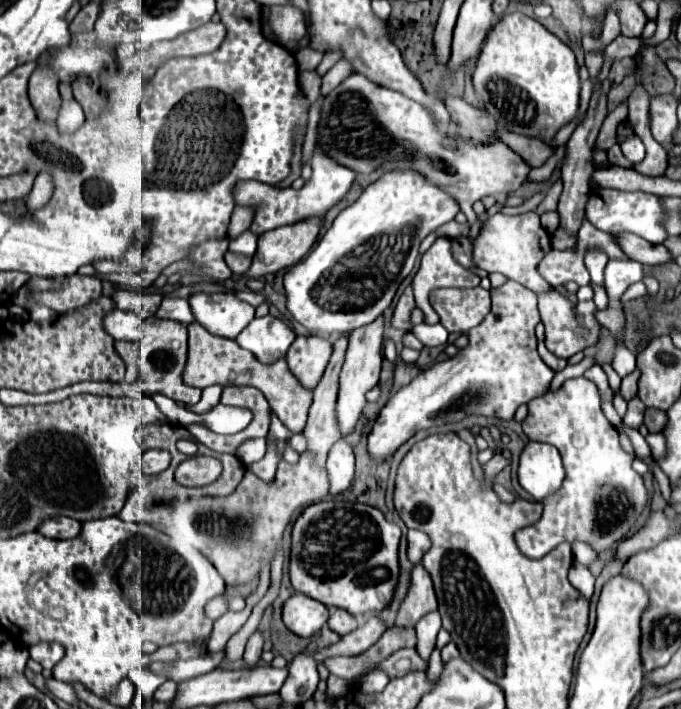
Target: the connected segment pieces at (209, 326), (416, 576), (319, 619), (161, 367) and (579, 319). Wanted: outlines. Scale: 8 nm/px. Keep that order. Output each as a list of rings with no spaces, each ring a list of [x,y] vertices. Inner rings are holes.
[[[192,294],[190,308],[208,332],[224,338],[236,338],[254,318],[254,308],[248,302],[230,294]]]
[[[416,564],[412,572],[412,588],[408,598],[400,606],[396,626],[414,628],[418,620],[430,612],[436,612],[436,594],[432,588],[432,580],[430,574],[424,570],[424,566]]]
[[[294,594],[282,610],[282,618],[286,628],[290,628],[296,636],[314,636],[328,622],[330,610],[328,606],[304,596]]]
[[[148,318],[144,322],[144,338],[140,343],[116,341],[115,349],[123,359],[125,364],[125,376],[121,382],[112,382],[112,396],[128,396],[130,392],[134,392],[134,386],[138,384],[140,394],[138,396],[128,396],[134,402],[142,403],[142,398],[151,398],[156,392],[180,402],[180,404],[196,404],[202,396],[202,390],[198,388],[188,388],[182,382],[182,370],[184,370],[184,362],[186,362],[186,328],[184,324],[176,324],[174,320],[160,320],[160,318]],[[137,349],[137,357],[130,352]],[[128,351],[130,353],[128,353]],[[127,365],[135,365],[138,369],[138,377],[135,380],[135,368],[129,368]]]
[[[556,290],[548,292],[548,296],[538,296],[538,310],[542,316],[542,324],[546,326],[546,348],[558,358],[570,358],[572,354],[584,350],[594,344],[594,330],[600,330],[600,324],[594,318],[594,302],[578,302],[572,304],[568,298],[558,294]]]

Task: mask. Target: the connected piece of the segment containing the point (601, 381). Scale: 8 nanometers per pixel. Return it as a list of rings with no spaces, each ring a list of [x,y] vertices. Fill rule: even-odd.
[[[594,365],[591,368],[588,368],[588,370],[584,372],[584,377],[593,381],[597,385],[599,391],[603,391],[602,400],[613,400],[614,393],[609,386],[607,375],[601,366]]]

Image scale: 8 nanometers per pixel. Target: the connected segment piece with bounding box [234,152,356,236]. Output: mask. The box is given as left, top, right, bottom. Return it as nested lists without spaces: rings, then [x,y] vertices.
[[[314,152],[312,164],[314,164],[314,174],[300,190],[276,188],[276,186],[258,182],[258,180],[240,180],[234,186],[236,204],[254,210],[254,218],[250,224],[252,234],[260,236],[260,234],[280,228],[280,226],[298,224],[308,218],[322,218],[332,206],[336,206],[348,194],[348,190],[352,188],[352,184],[356,180],[356,172],[352,172],[348,168],[340,168],[340,164],[332,164],[332,160],[328,160],[328,156],[320,156],[320,152]]]

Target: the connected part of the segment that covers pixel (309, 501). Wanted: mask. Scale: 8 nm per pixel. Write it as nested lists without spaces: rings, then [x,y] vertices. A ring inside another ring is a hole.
[[[300,454],[300,462],[296,466],[282,460],[272,484],[264,484],[250,472],[245,477],[236,492],[226,498],[206,496],[200,500],[152,504],[142,508],[138,494],[130,494],[120,518],[122,522],[126,520],[126,524],[138,524],[138,530],[140,524],[148,524],[150,528],[164,532],[168,538],[168,548],[176,548],[178,552],[184,550],[188,546],[186,544],[192,544],[218,568],[228,586],[250,584],[260,576],[260,562],[264,558],[274,558],[276,542],[292,520],[294,512],[300,512],[304,506],[312,506],[326,498],[328,480],[326,470],[316,472],[316,468],[304,460],[304,454]],[[130,518],[136,522],[130,522]]]

